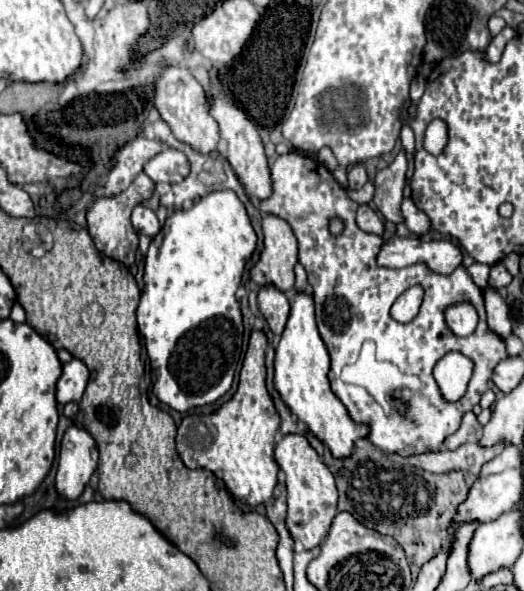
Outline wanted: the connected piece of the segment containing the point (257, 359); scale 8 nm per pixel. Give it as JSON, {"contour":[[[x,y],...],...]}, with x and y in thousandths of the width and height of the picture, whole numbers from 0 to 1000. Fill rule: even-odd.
{"contour":[[[485,558],[477,565],[450,667],[397,704],[355,701],[340,721],[336,738],[336,761],[359,792],[408,799],[420,812],[427,812],[435,832],[473,856],[492,856],[519,843],[519,829],[527,822],[527,805],[534,795],[523,778],[534,704],[504,650],[508,582],[511,579],[504,562]]]}

